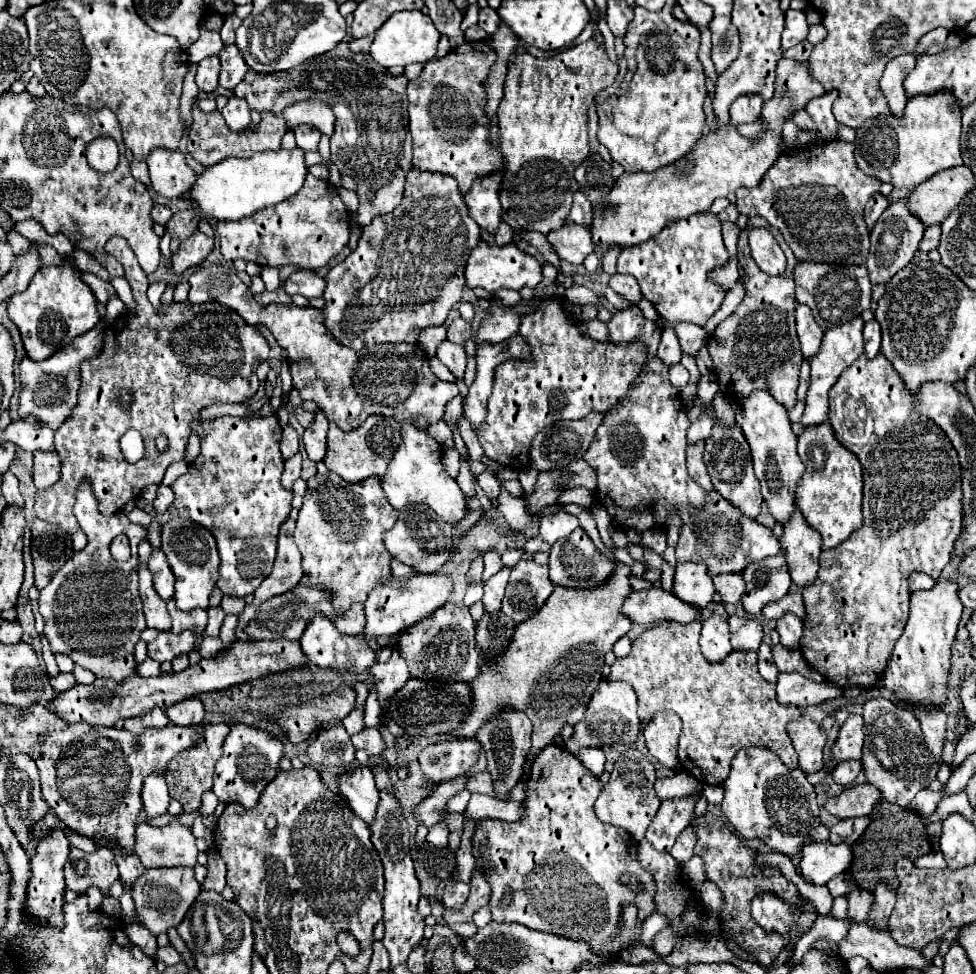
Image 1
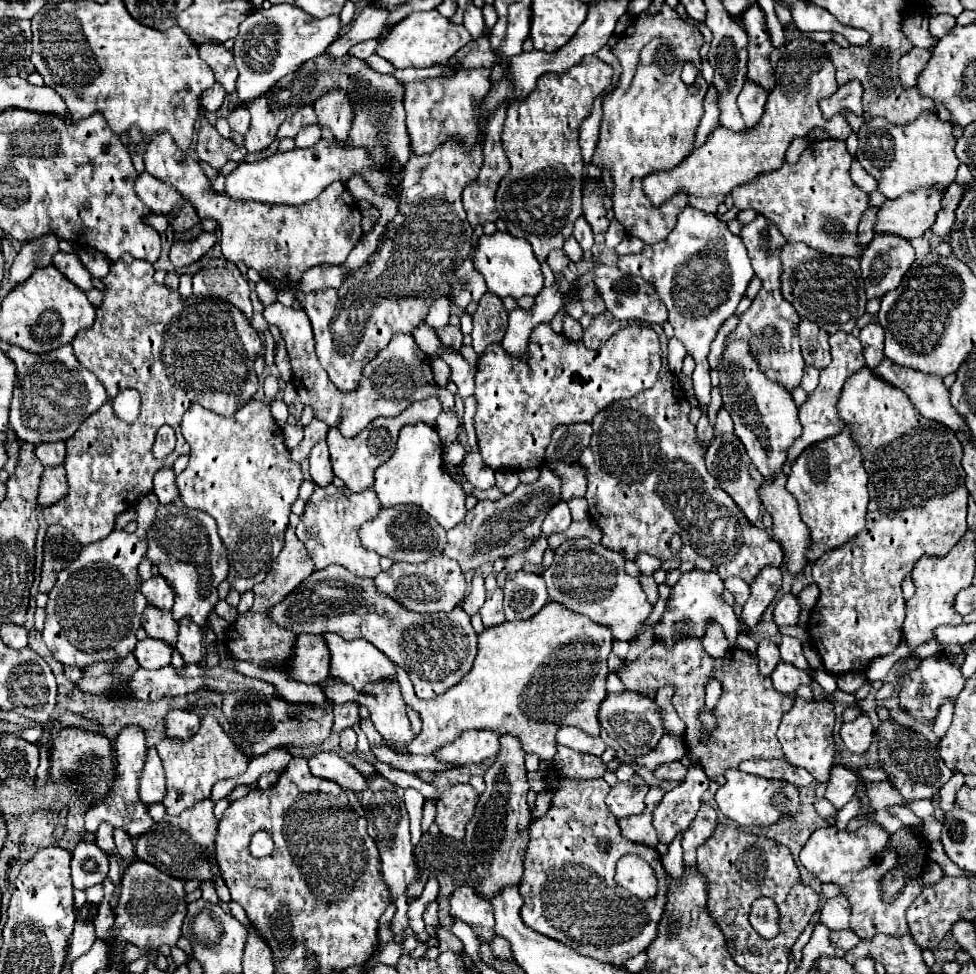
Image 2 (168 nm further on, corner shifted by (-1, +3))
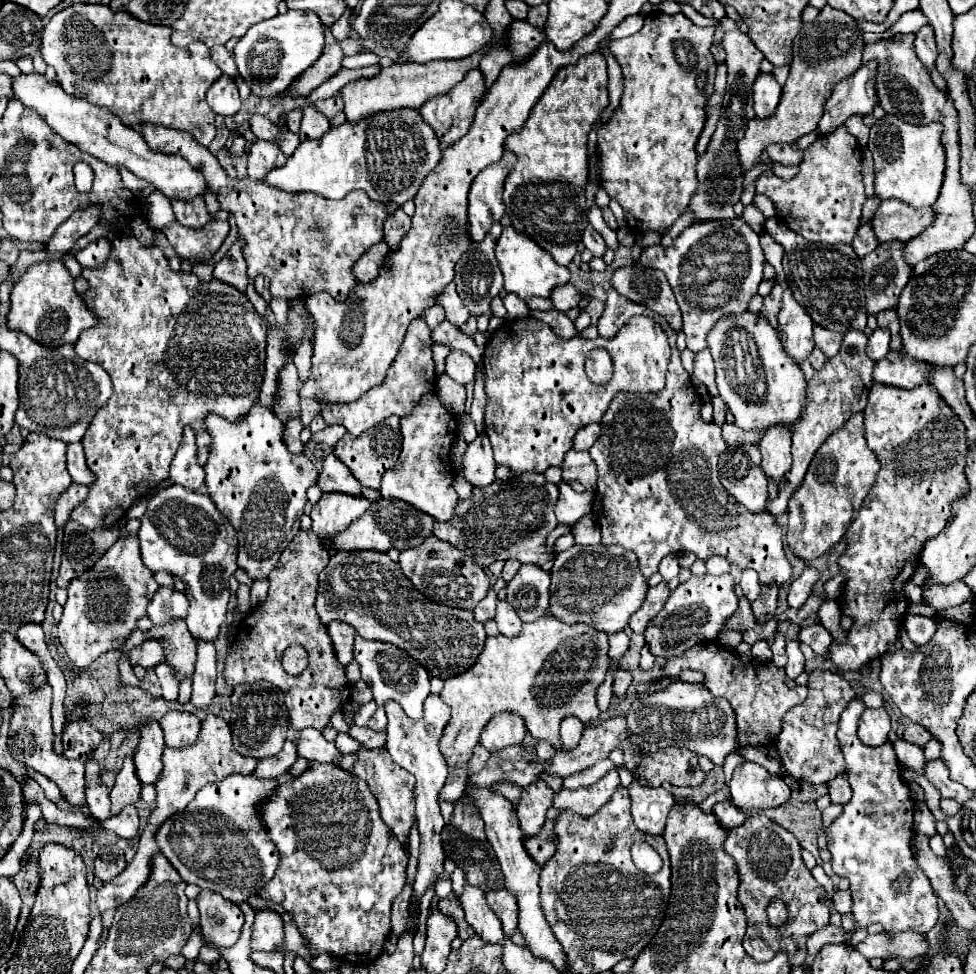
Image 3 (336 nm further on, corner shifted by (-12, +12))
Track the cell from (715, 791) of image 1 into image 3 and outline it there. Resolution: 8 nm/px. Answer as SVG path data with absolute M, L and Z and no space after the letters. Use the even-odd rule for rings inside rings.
M676 680L664 690L650 696L636 698L628 712L628 726L632 732L644 736L650 744L680 746L694 754L708 756L716 766L724 764L724 758L736 750L736 714L724 698L716 698L704 684L688 684Z

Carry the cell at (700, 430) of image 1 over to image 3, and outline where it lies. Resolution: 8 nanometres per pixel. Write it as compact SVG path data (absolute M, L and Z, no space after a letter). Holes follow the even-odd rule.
M744 218L692 224L672 246L650 246L640 256L640 264L666 274L684 316L688 350L694 354L706 348L706 334L722 314L736 314L748 308L750 298L762 282L764 262L760 236L744 222Z

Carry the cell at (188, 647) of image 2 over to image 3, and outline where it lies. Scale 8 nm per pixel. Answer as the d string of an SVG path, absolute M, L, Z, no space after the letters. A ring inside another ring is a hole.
M198 644L198 660L196 670L192 676L192 698L190 702L196 708L208 708L212 704L212 698L216 684L216 650L214 644Z

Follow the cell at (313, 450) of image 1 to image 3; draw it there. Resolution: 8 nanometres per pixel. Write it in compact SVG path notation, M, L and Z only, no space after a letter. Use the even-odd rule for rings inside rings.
M332 454L324 458L322 474L318 476L318 486L322 492L344 492L350 496L362 496L360 482L354 480L352 472Z

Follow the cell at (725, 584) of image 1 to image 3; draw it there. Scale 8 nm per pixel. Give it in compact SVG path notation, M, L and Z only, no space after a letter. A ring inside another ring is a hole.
M744 570L744 572L742 572L742 582L740 582L740 586L742 586L744 596L746 596L750 602L754 602L754 600L758 598L758 594L760 594L760 582L758 582L756 572Z

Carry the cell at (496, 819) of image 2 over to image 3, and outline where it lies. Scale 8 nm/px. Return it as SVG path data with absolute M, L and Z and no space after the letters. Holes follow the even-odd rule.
M550 812L548 814L548 822L544 824L544 832L540 832L540 836L530 836L524 840L524 846L528 848L528 854L540 864L544 866L556 852L558 846L558 836L554 834L554 820L560 816L560 812Z

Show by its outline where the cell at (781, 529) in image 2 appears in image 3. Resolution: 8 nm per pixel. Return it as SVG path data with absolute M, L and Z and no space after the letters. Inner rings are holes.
M774 426L768 432L764 432L760 444L762 452L762 468L766 476L770 476L776 484L784 480L784 472L792 466L792 454L790 454L790 428L788 426Z

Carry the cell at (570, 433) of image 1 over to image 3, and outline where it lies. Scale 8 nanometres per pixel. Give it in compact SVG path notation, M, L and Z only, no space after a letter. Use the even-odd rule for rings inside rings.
M588 424L580 428L580 432L574 438L574 450L590 450L590 446L598 440L600 436L600 424Z

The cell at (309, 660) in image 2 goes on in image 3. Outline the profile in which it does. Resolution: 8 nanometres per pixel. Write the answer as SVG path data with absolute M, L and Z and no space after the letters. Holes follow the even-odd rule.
M332 622L332 624L328 624L328 632L332 636L338 660L342 664L350 664L352 658L354 658L354 636L356 636L356 630L350 624L344 624L344 622Z

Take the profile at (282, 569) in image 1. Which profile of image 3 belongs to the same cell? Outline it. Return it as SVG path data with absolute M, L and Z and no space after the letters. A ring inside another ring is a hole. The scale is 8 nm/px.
M300 530L294 540L288 544L288 548L284 548L276 568L270 572L268 580L270 580L270 590L268 590L268 598L258 604L252 614L248 614L242 620L240 626L240 634L246 634L246 638L238 638L230 644L228 656L224 658L224 680L230 688L238 686L238 684L254 684L260 680L268 680L272 684L276 684L282 692L284 692L284 704L288 708L288 718L290 718L290 726L300 730L300 728L316 728L316 730L324 730L326 724L330 722L330 716L336 710L342 710L342 706L350 700L350 684L346 680L346 666L340 664L336 660L336 652L332 648L332 638L326 630L326 624L320 622L320 616L316 612L316 592L318 592L318 574L326 568L330 560L328 550L324 548L322 540L312 532L304 532ZM290 644L302 644L308 652L308 668L300 674L300 676L288 676L280 664L284 650Z

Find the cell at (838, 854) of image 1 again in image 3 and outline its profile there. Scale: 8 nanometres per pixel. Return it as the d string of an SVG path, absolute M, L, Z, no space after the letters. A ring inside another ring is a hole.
M856 698L852 704L848 704L838 722L838 740L846 758L852 798L844 804L844 812L826 830L828 850L832 852L832 868L838 876L850 880L854 930L880 922L888 932L912 930L926 934L936 926L938 898L928 876L916 864L910 848L914 836L916 802L908 784L900 776L894 744L886 742L874 748L860 744L856 724L864 708L866 706L862 700ZM898 878L910 880L906 892L892 888L892 882Z

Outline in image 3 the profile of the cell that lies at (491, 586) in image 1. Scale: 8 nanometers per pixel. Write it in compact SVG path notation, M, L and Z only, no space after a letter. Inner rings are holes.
M506 600L498 602L496 624L498 624L500 632L504 636L508 636L508 638L514 638L514 636L518 636L522 632L522 622L518 620L518 614L514 612L514 608Z

